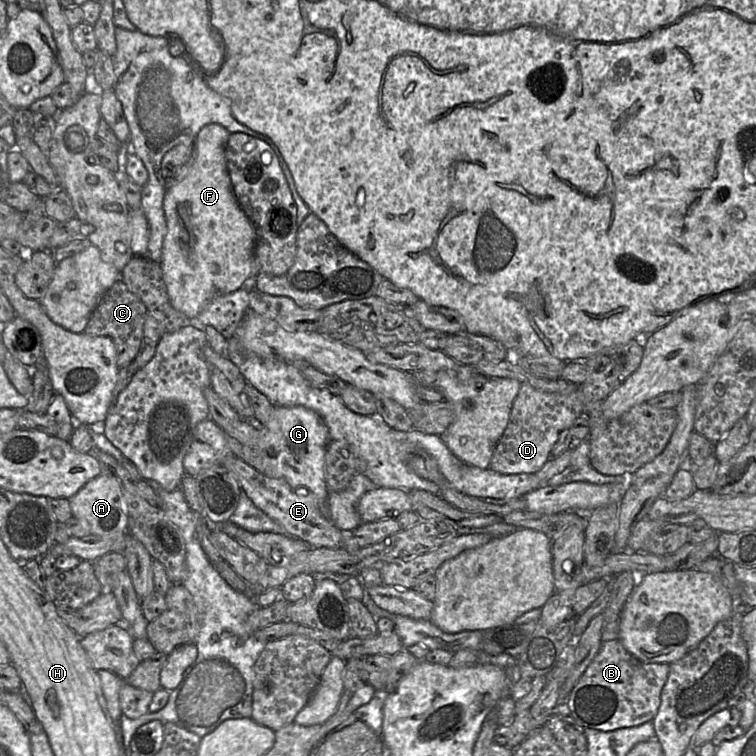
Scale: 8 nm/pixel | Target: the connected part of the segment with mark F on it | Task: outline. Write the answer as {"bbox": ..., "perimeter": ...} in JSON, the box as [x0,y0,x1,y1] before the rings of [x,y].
{"bbox":[159,124,256,319],"perimeter":[[[219,124],[205,125],[196,136],[197,156],[191,169],[180,182],[169,184],[164,196],[163,209],[167,234],[159,264],[172,306],[190,319],[196,318],[215,296],[231,293],[240,288],[255,287],[256,234],[233,193],[225,159],[225,148],[230,134]]]}

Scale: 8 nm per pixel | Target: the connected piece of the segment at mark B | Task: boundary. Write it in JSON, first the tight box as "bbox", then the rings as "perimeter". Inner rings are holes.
{"bbox":[566,640,669,732],"perimeter":[[[620,640],[606,641],[602,643],[593,661],[566,697],[570,715],[584,728],[593,728],[605,732],[653,721],[661,702],[661,692],[668,679],[668,674],[669,664],[643,663],[630,654]]]}

